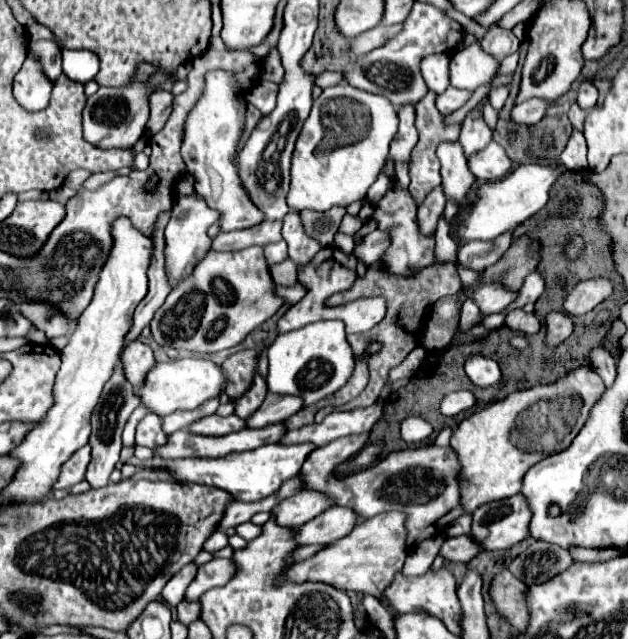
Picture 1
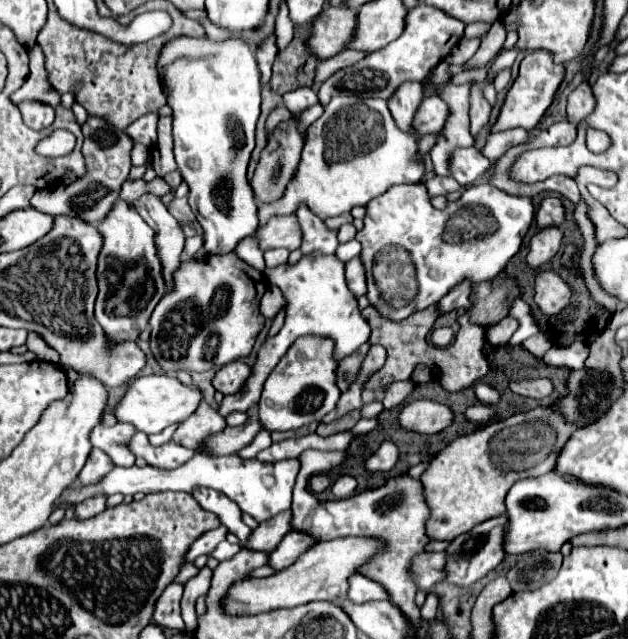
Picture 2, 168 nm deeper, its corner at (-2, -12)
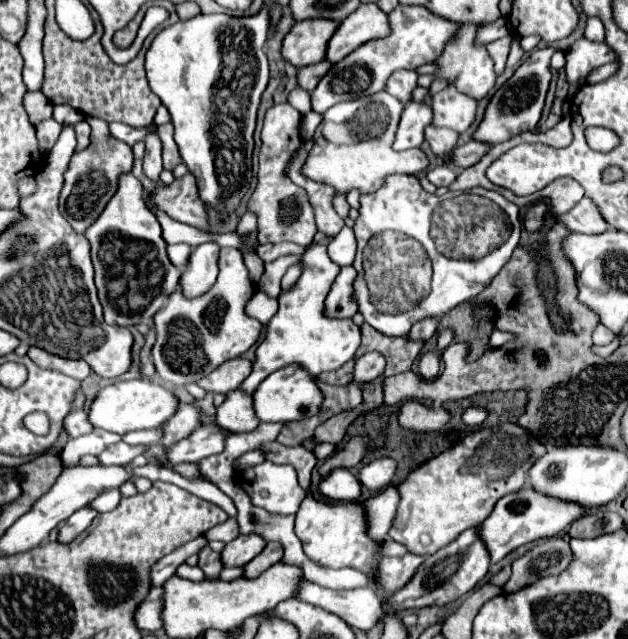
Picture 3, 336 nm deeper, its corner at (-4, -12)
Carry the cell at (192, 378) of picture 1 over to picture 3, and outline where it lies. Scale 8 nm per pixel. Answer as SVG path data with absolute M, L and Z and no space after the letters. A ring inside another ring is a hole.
M139 378L139 380L117 382L117 384L101 388L89 408L87 420L91 422L93 428L101 428L115 434L127 434L127 432L143 430L143 428L159 428L163 422L167 422L173 416L177 404L179 400L173 396L171 390L151 380Z

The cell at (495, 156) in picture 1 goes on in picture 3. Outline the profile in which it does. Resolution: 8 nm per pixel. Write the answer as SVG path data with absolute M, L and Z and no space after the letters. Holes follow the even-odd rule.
M429 124L425 128L425 142L431 146L431 150L437 156L449 158L451 150L457 146L457 132L453 132L451 128L437 128Z

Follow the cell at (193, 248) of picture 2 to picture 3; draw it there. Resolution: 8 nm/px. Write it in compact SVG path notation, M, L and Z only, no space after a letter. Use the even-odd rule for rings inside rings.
M175 244L175 246L167 246L167 256L171 260L171 264L179 270L183 270L187 266L189 260L189 252L191 248L187 244Z

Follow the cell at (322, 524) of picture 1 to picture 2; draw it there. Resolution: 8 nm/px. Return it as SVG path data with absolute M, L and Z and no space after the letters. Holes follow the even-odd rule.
M293 530L289 532L281 544L271 552L271 558L269 558L269 564L275 568L275 570L283 570L287 566L291 566L307 548L313 548L315 546L315 538L305 534L305 532L299 532L299 530Z

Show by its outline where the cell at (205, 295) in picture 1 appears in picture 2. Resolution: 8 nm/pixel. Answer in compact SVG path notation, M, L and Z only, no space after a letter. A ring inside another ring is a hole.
M235 252L223 256L201 254L181 262L175 272L175 290L161 298L151 314L151 352L167 370L207 372L215 366L247 358L265 326L265 316L259 312L259 300L267 290L267 280L259 272L259 292L255 270Z

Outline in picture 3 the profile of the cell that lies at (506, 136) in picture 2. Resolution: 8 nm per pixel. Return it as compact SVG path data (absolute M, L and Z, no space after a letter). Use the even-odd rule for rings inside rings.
M471 140L453 150L453 164L457 164L457 168L469 168L471 164L477 164L477 160L481 160L481 156L485 156L487 150L489 144Z

